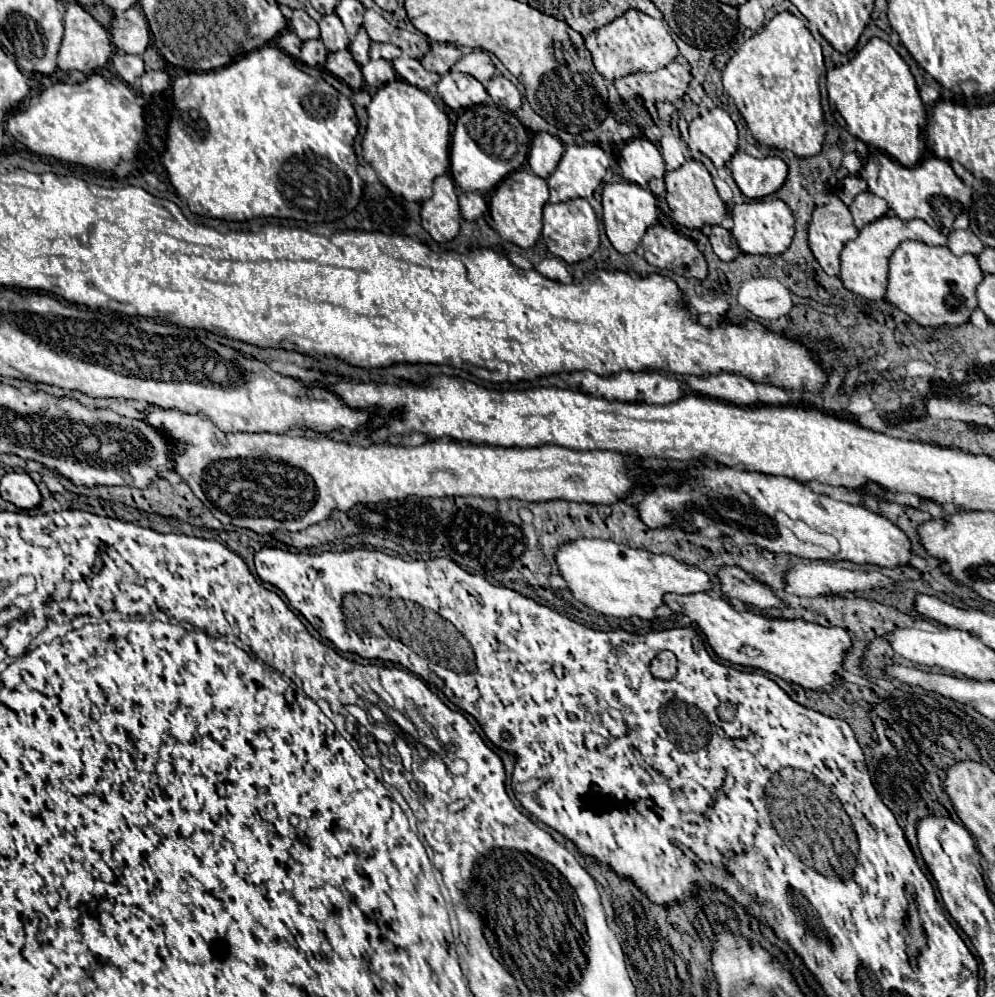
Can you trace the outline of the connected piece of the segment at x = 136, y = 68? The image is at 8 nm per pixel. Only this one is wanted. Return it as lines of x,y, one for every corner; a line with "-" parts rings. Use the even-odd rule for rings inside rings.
117,52
111,60
113,60
115,72
117,72
127,84
133,84
133,82
143,74
143,60
141,60
141,56

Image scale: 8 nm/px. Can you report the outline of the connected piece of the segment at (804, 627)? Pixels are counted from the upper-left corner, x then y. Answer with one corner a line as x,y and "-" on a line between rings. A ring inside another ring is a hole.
705,592
665,594
665,606
669,606
675,614
689,616
707,636
709,646
721,660
747,668
761,668
811,690
821,690
839,678
837,670
841,670
843,656
851,646
849,634
843,628
821,626
797,618
767,618
749,610
735,610
727,600
713,598

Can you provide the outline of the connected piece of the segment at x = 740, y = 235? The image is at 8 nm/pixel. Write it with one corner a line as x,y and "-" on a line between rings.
753,200
735,206
733,214
733,230
731,234
735,236
739,248
745,254
781,254
789,248
793,240
793,214
789,206
783,200

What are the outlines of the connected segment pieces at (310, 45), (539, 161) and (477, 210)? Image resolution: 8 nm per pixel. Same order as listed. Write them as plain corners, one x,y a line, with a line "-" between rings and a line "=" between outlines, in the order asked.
319,38
303,42
303,46
301,46
301,60
307,66
323,66
325,58
327,58
327,48
323,46
323,42
=
537,132
531,144
529,152
529,166
539,178
547,178
559,164
563,156
563,142
549,134
549,132
=
463,190
459,192
459,206
461,206
461,216
465,220
477,220
487,210
487,202
483,200
481,194

